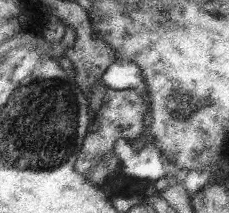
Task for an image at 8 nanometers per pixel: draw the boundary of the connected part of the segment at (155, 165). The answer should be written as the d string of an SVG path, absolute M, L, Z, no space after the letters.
M150 135L146 136L146 143L137 153L133 151L129 139L119 138L114 143L114 154L119 158L122 175L149 180L164 177L168 172L165 161L159 150L150 143Z

